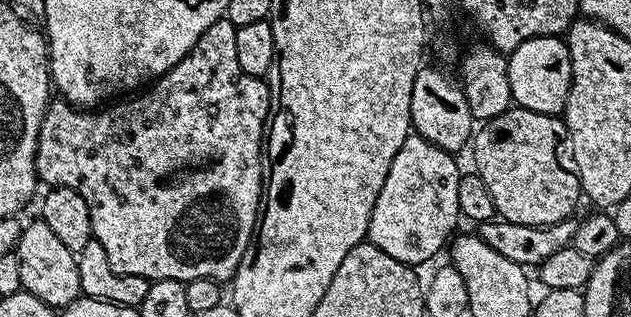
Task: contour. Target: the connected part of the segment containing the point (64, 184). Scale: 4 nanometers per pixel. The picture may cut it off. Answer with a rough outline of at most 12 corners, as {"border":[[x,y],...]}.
{"border":[[222,18],[143,94],[56,98],[37,177],[114,274],[228,282],[268,85]]}

